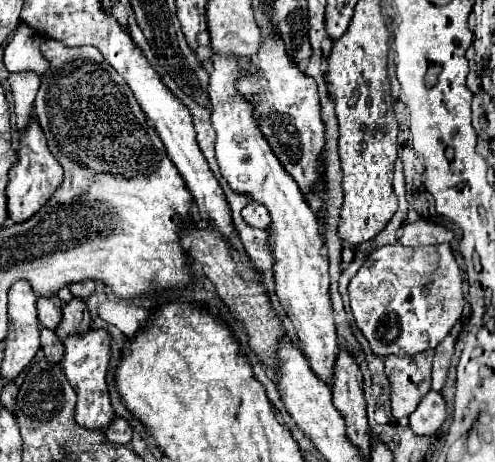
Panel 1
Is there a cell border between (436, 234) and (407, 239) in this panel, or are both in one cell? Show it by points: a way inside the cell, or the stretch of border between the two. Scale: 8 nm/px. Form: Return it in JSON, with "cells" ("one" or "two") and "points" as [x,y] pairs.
{"cells":"one","points":[[423,229]]}

